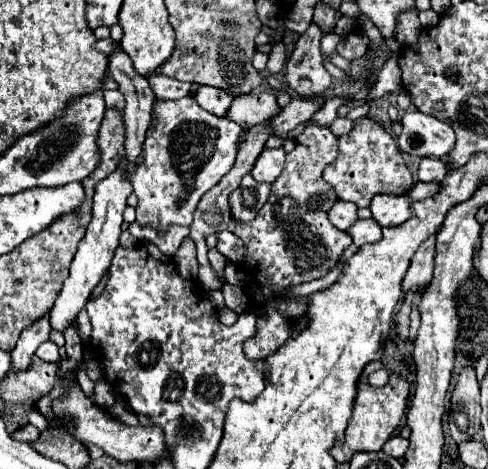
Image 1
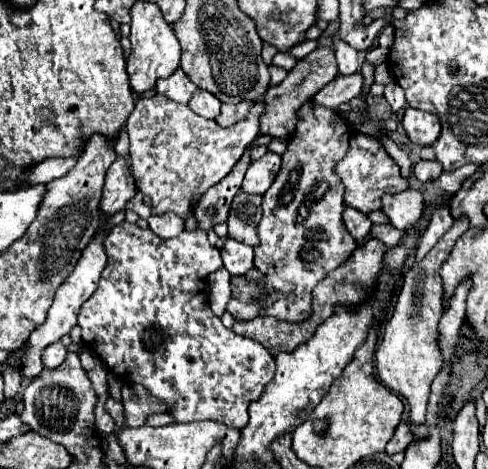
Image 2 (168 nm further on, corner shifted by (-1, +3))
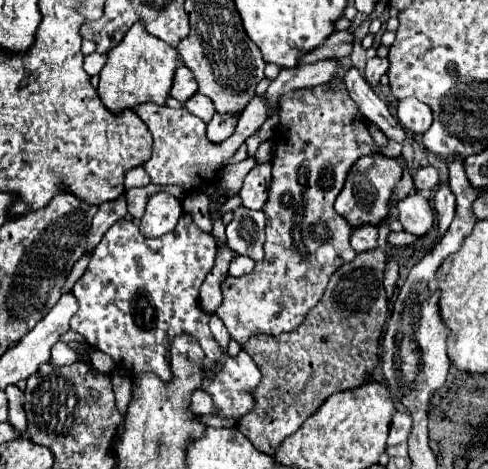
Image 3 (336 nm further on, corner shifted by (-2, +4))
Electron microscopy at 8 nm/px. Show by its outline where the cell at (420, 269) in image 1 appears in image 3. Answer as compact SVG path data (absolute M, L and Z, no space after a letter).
M442 184L440 190L436 192L434 208L436 208L436 218L438 218L438 238L442 238L450 222L454 220L454 212L456 212L456 198L452 190L448 188L448 184Z

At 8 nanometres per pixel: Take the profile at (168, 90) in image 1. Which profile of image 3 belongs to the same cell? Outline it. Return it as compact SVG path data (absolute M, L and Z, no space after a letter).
M180 64L174 74L174 84L172 84L170 96L176 98L180 104L186 104L186 100L192 94L196 94L196 90L198 90L198 84L194 80L194 74L184 64Z

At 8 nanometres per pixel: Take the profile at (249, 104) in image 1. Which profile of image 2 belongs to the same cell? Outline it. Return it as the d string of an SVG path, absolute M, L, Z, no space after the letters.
M253 101L237 103L237 105L221 105L221 113L215 117L217 125L231 127L231 125L239 123L241 119L245 119L245 113L249 113L249 105L253 105Z

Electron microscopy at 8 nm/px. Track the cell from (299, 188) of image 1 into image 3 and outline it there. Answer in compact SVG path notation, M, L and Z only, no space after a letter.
M344 84L340 86L314 86L304 90L294 90L280 98L280 124L274 134L274 160L272 160L272 184L268 190L268 200L264 206L266 214L266 242L264 242L264 260L256 262L256 268L248 276L232 278L228 276L222 282L222 304L216 310L230 336L244 344L252 334L282 334L292 332L302 324L310 308L322 298L330 276L342 266L354 260L356 252L350 248L352 226L338 216L334 210L334 200L340 194L350 166L366 154L382 152L390 158L400 156L402 146L398 142L388 142L380 148L372 142L366 120L360 114L354 100L350 100Z

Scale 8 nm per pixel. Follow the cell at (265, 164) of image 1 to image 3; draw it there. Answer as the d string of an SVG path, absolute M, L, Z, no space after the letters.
M256 164L244 178L242 190L238 192L242 196L242 204L252 210L262 210L266 198L268 198L268 186L272 180L272 164Z

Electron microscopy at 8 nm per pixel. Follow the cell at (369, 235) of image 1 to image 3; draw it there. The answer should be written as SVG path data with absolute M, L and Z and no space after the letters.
M390 232L388 234L388 244L390 246L408 246L408 244L412 244L416 240L416 236L414 234L408 234L408 232Z

